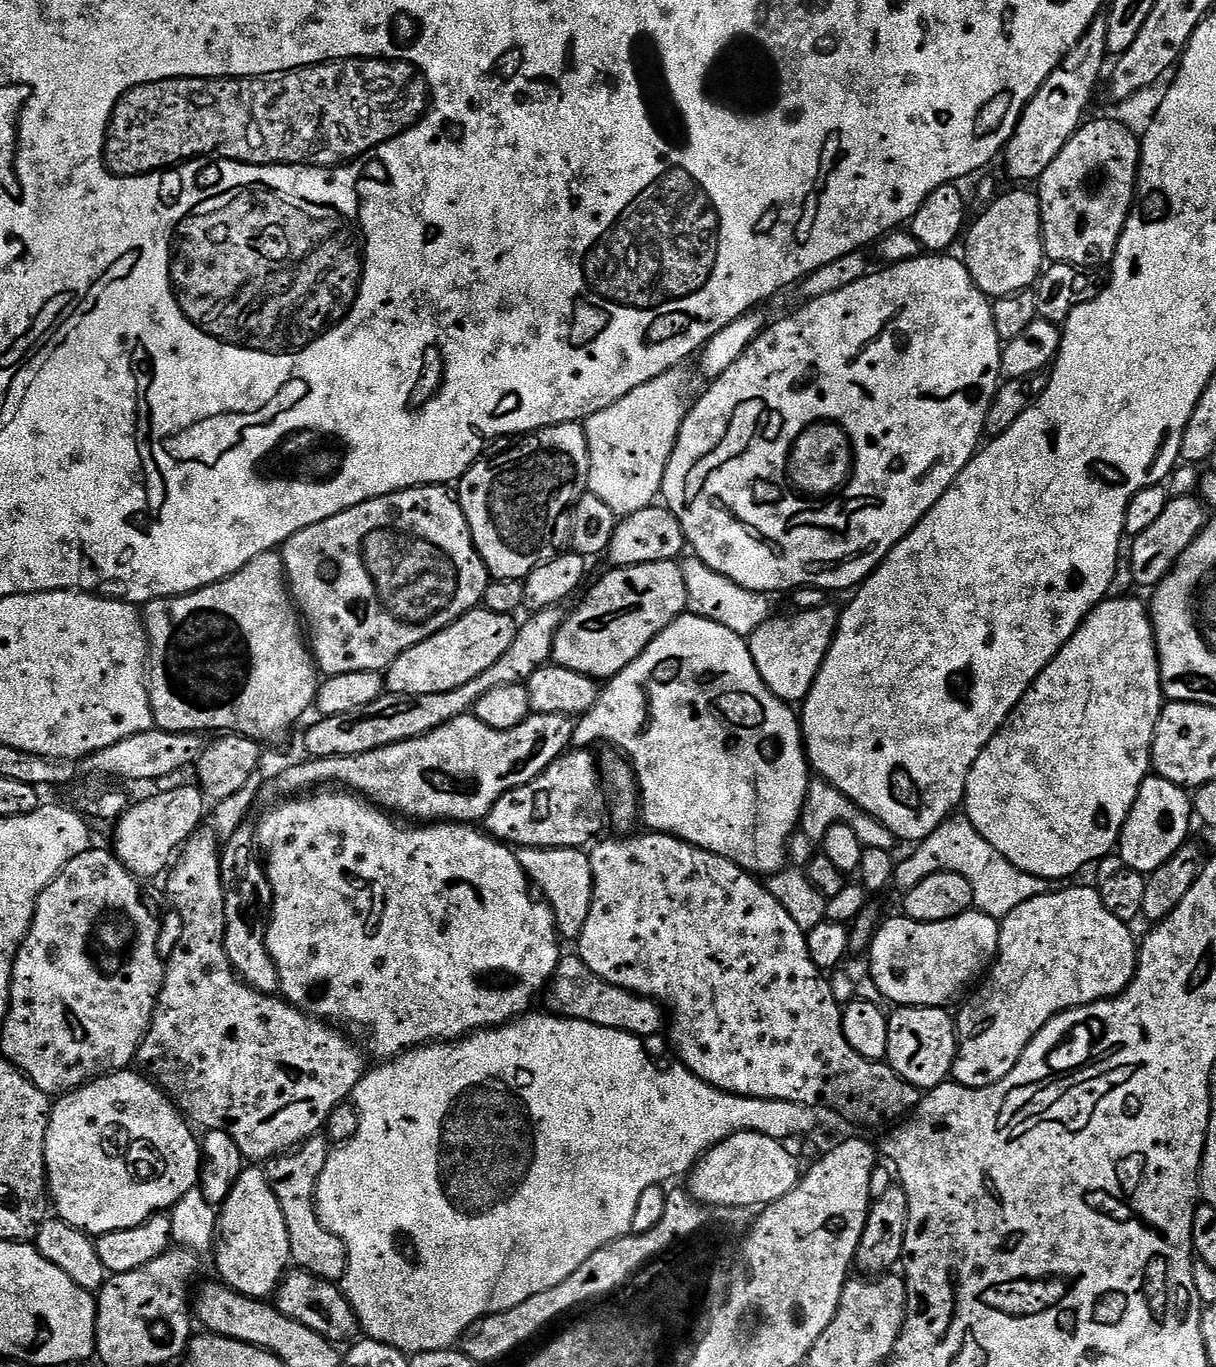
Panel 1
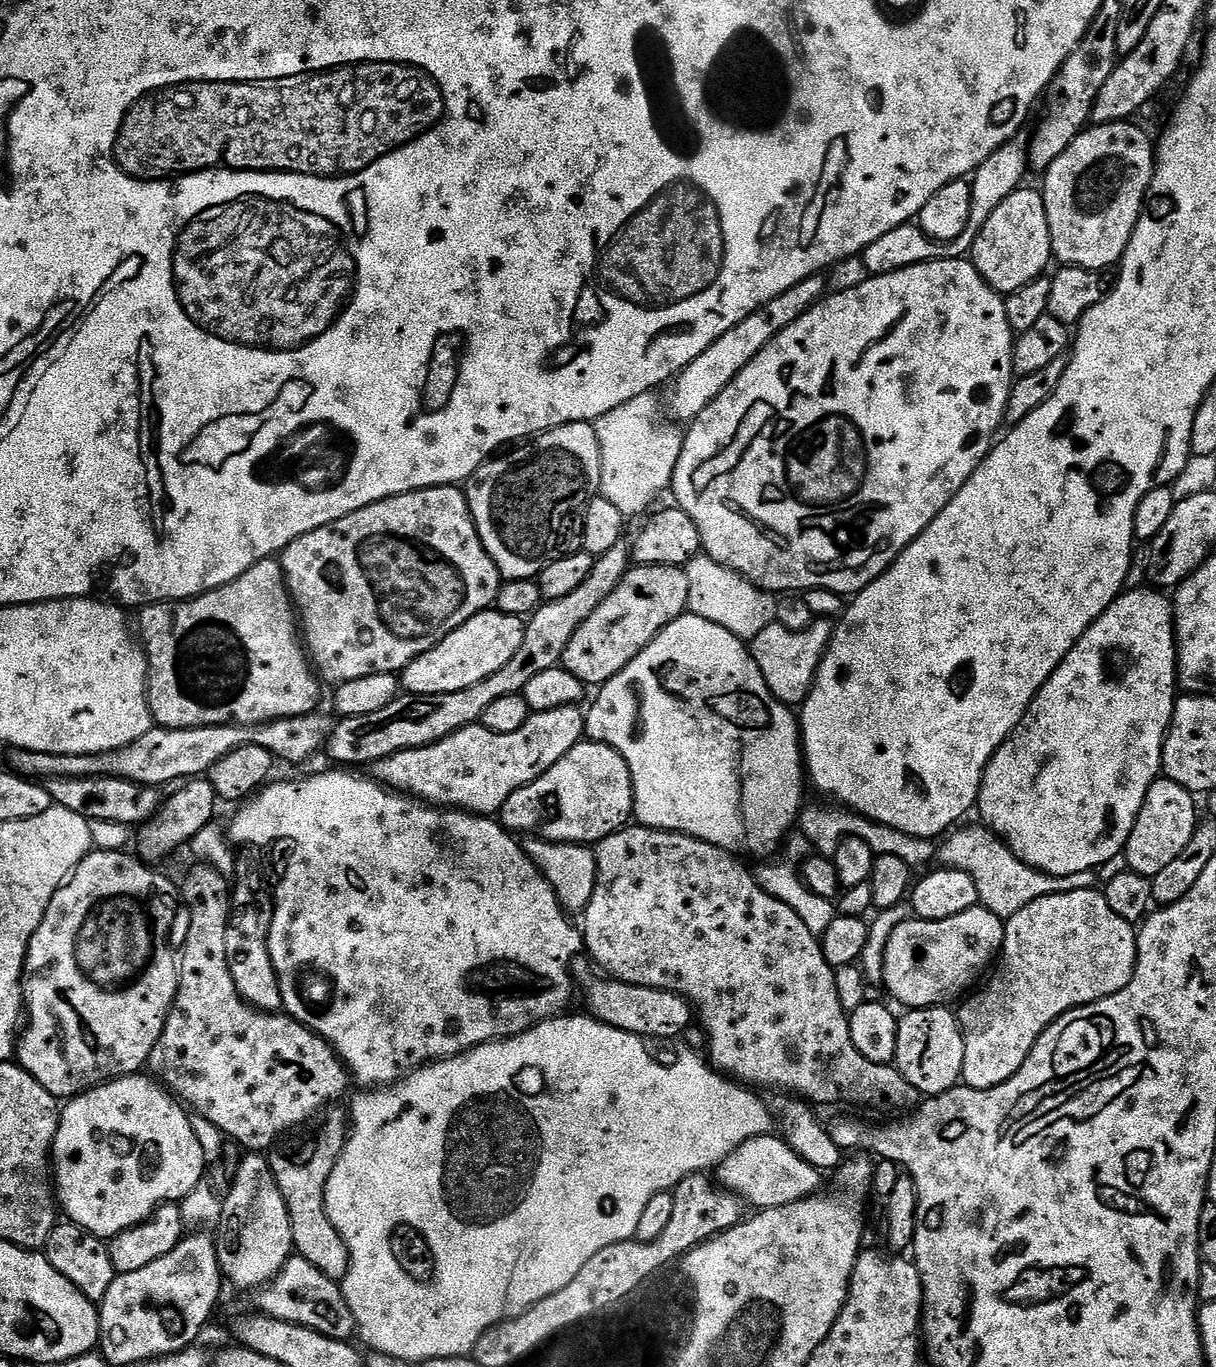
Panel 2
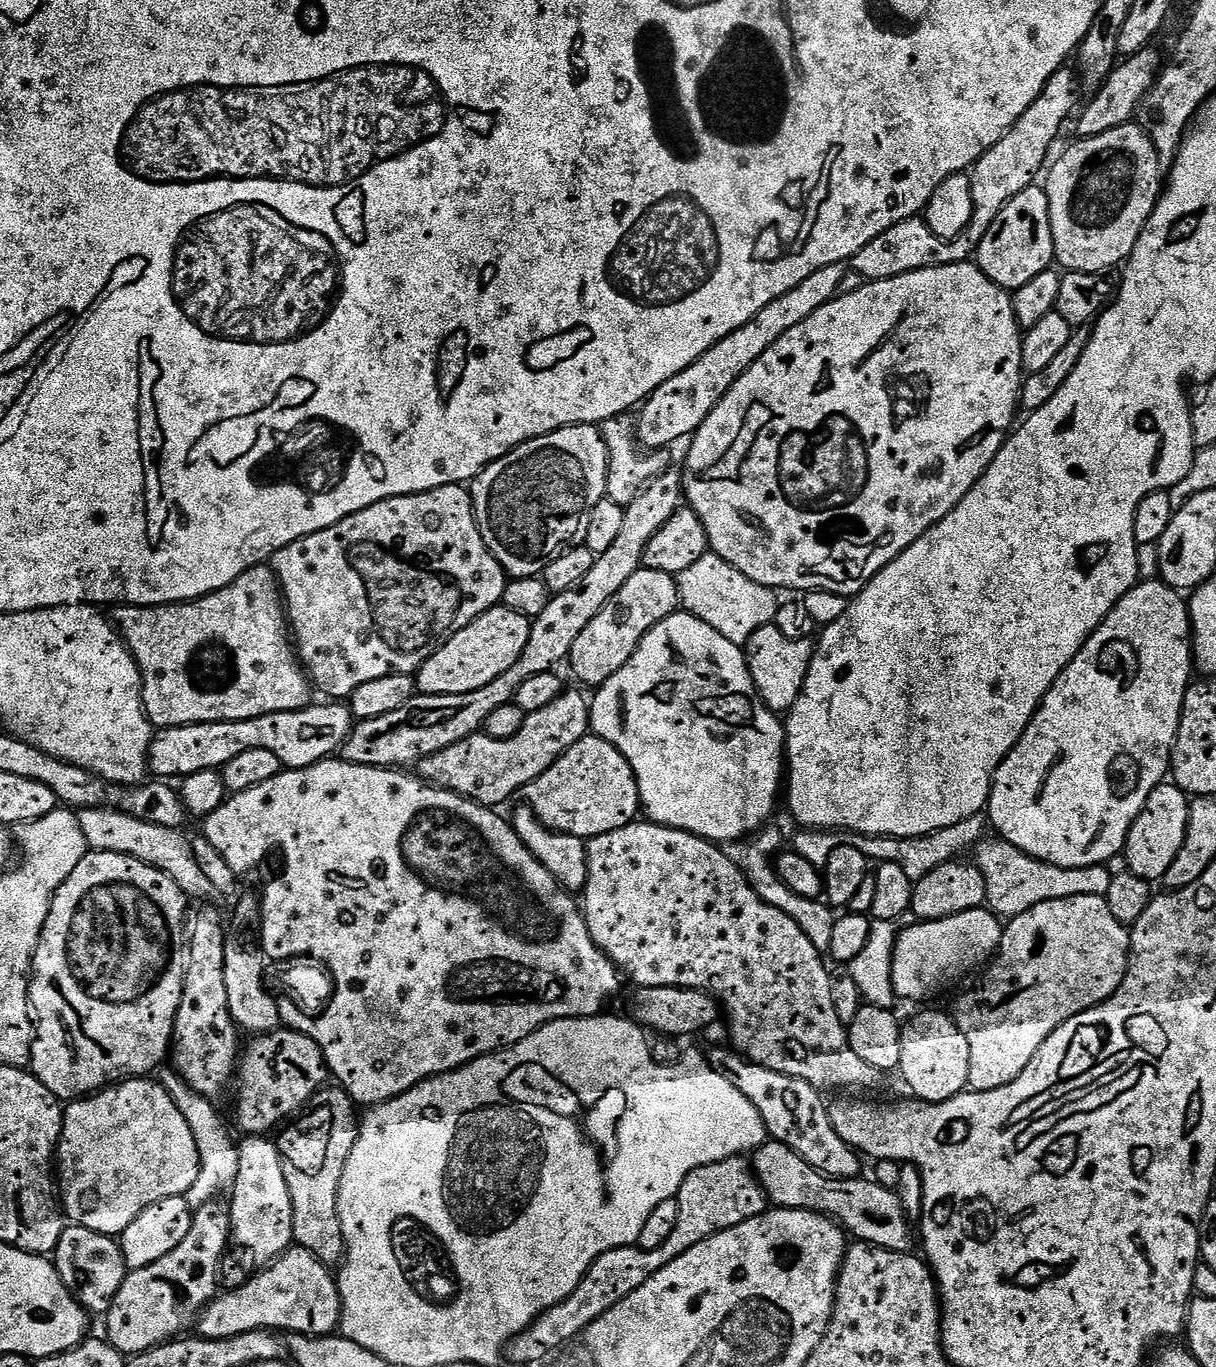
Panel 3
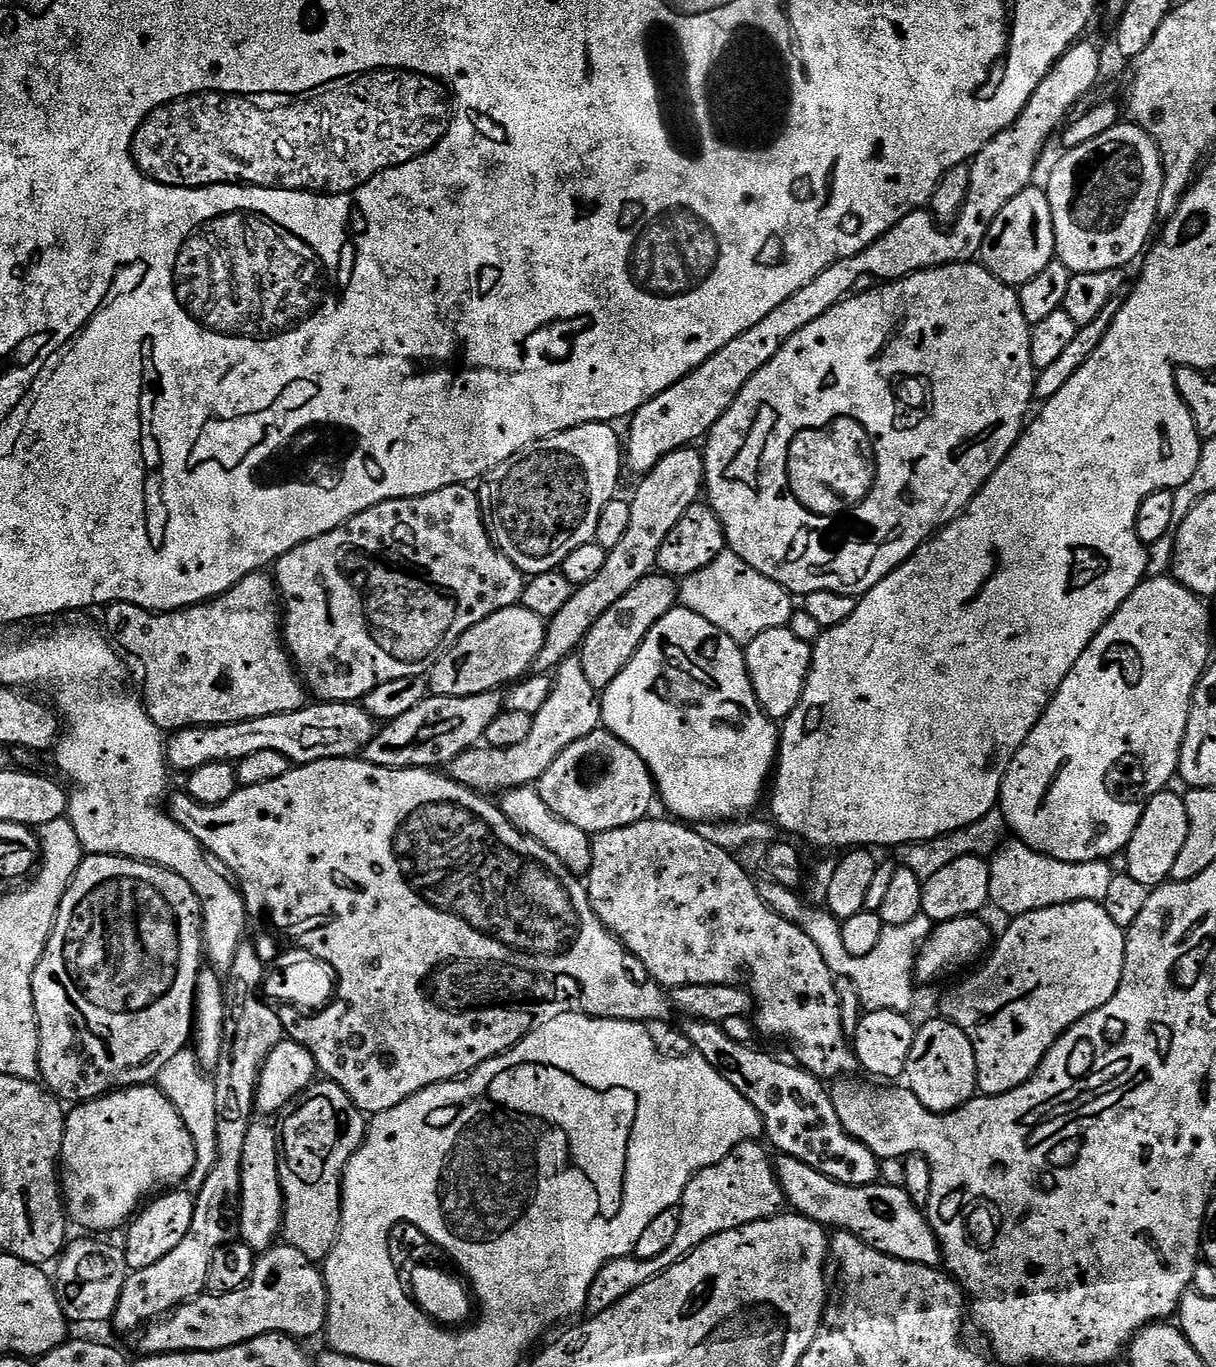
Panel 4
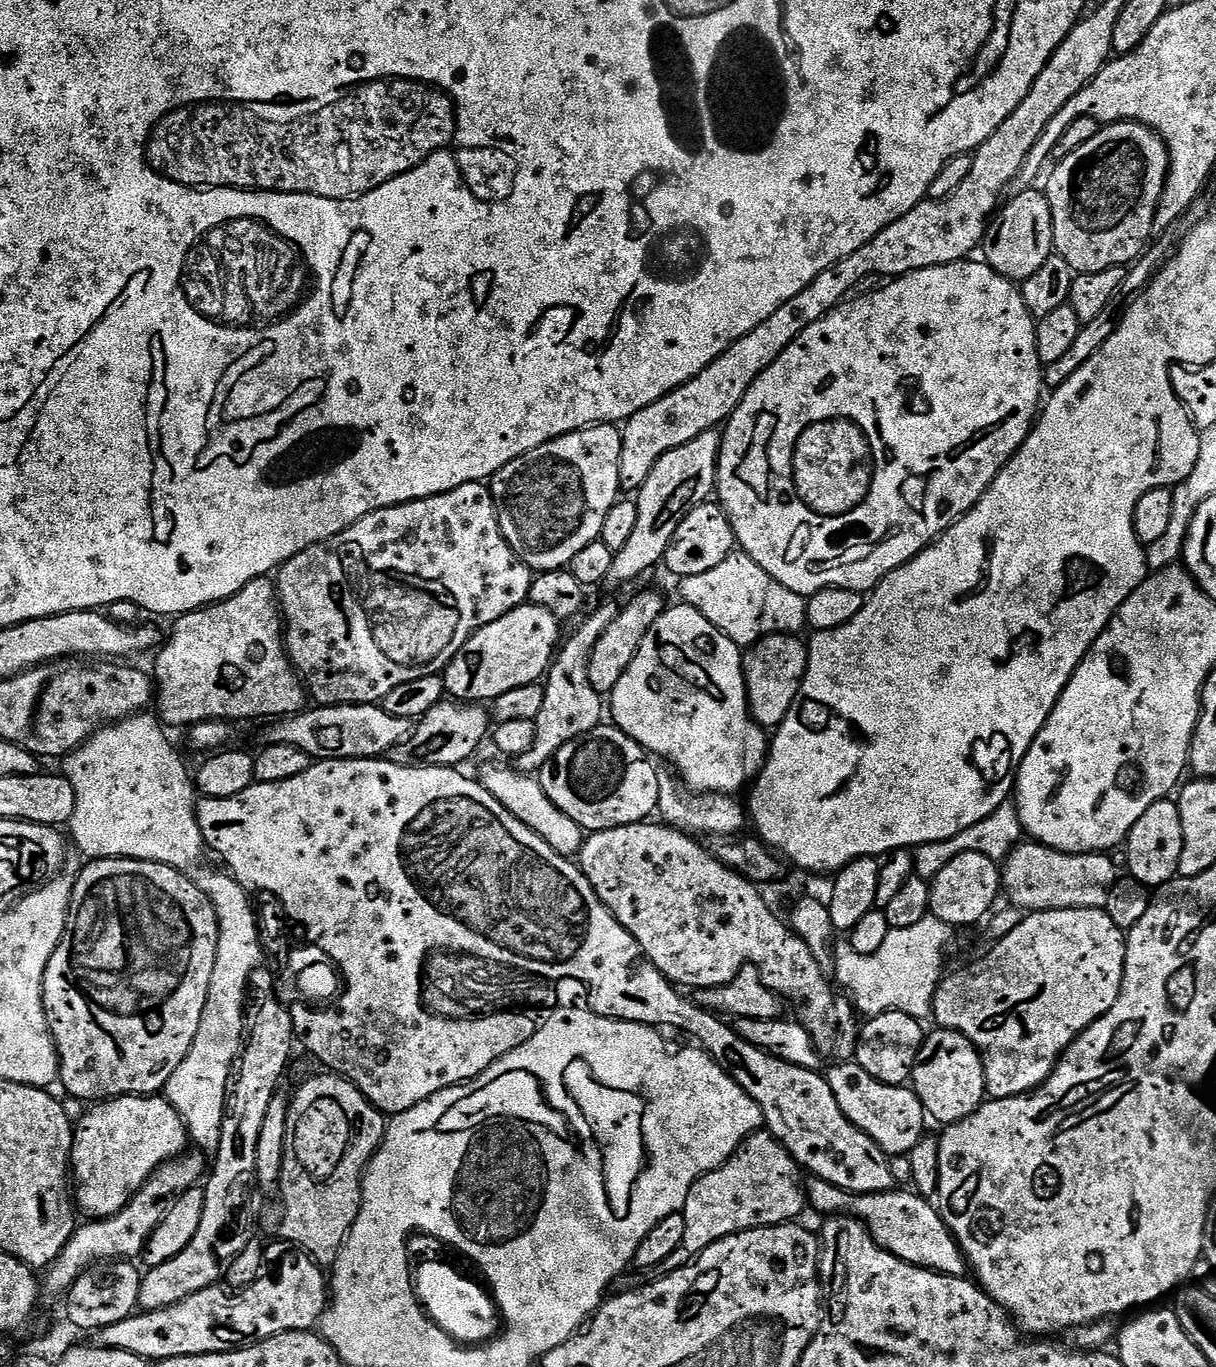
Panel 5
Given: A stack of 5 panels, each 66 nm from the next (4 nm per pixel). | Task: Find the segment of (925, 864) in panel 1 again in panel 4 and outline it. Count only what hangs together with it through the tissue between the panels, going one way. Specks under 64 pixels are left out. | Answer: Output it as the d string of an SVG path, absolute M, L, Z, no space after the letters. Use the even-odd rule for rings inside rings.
M1008 838L990 857L990 900L993 905L997 904L1008 918L1079 900L1103 902L1114 875L1114 869L1110 865L1108 860L1062 862L1058 858L1035 852L1021 840Z

